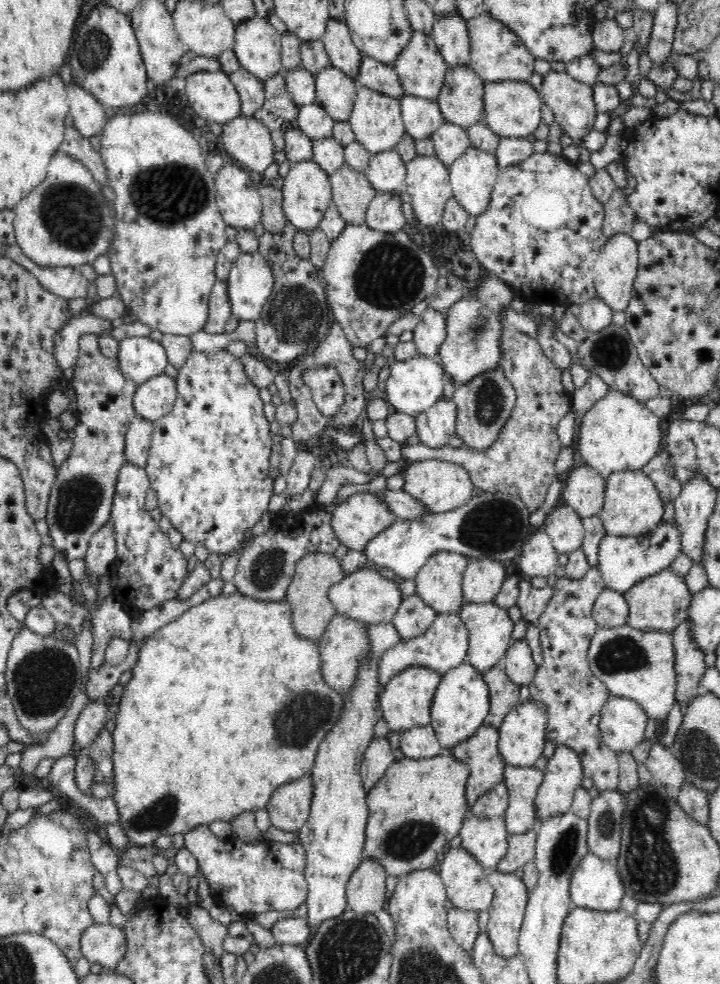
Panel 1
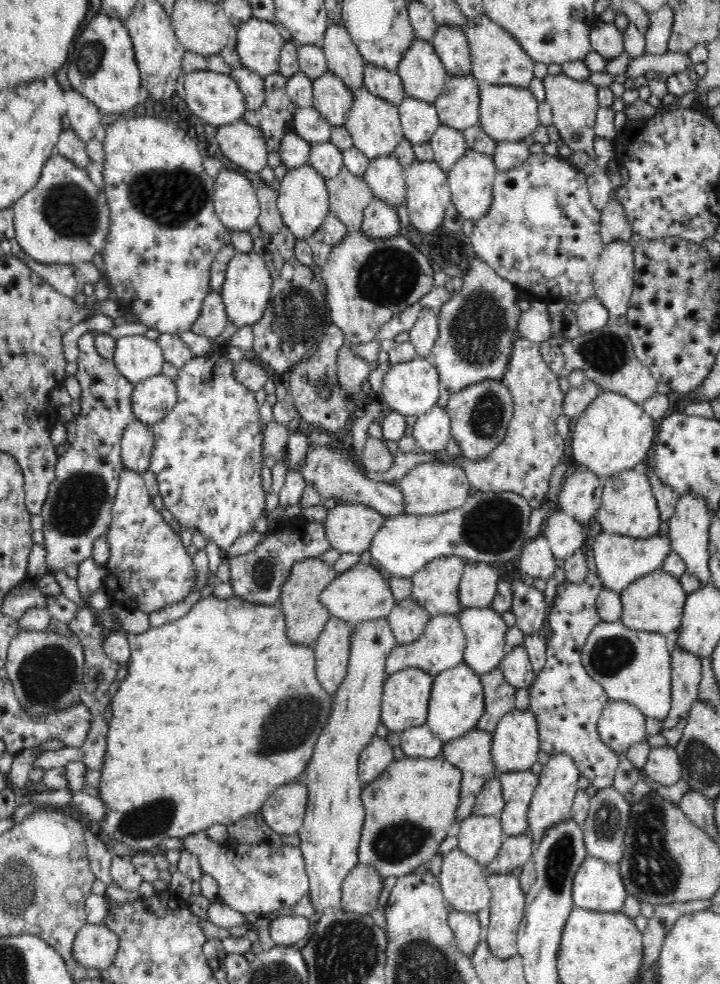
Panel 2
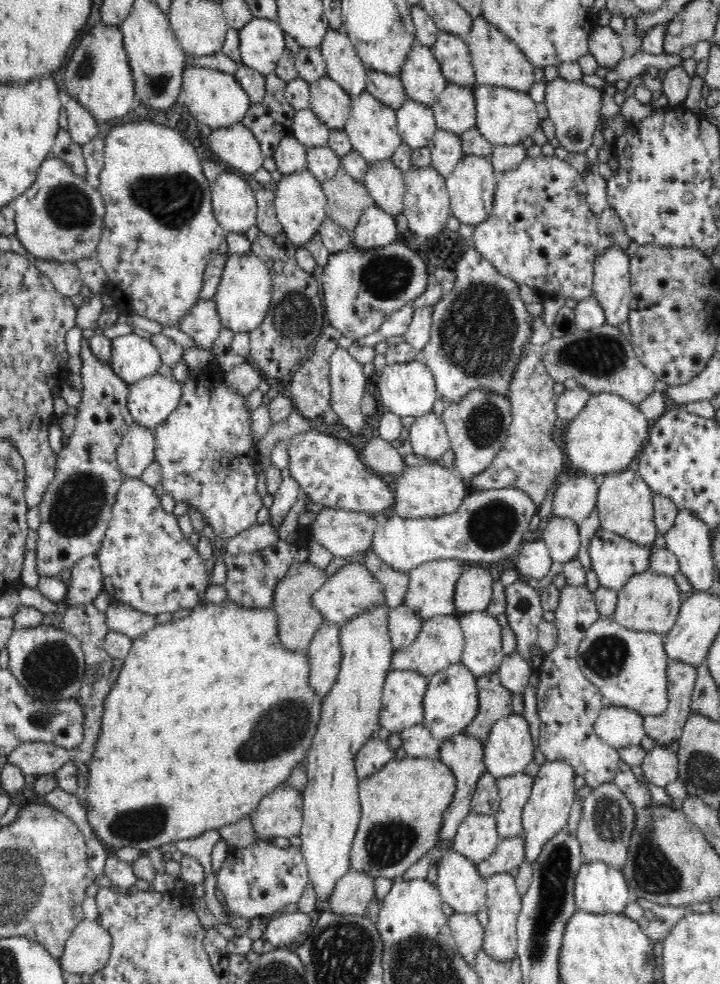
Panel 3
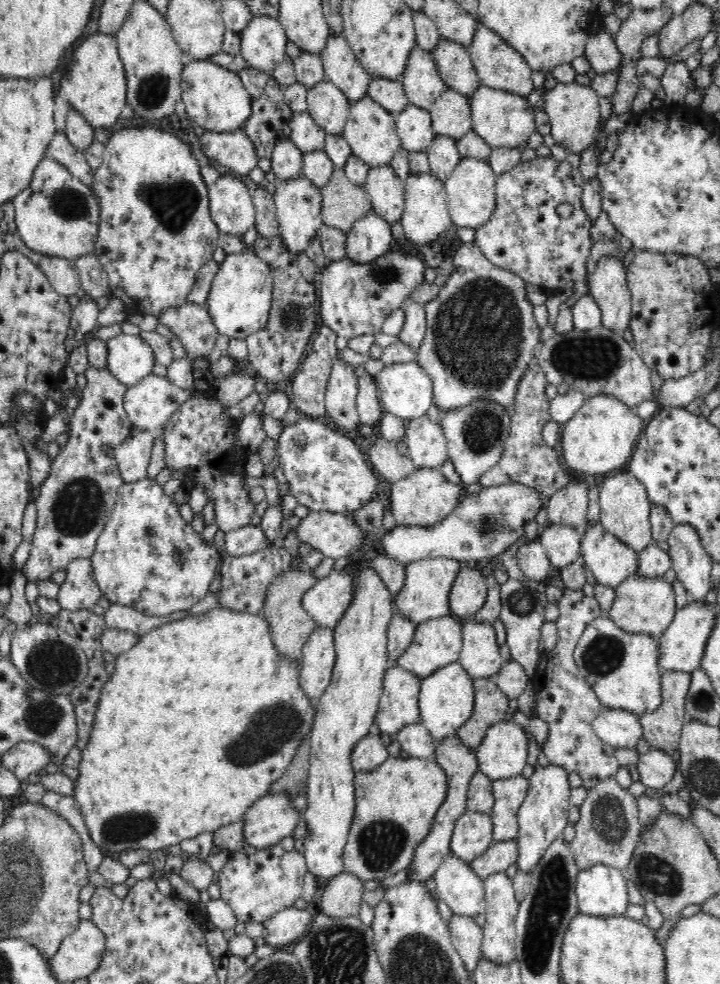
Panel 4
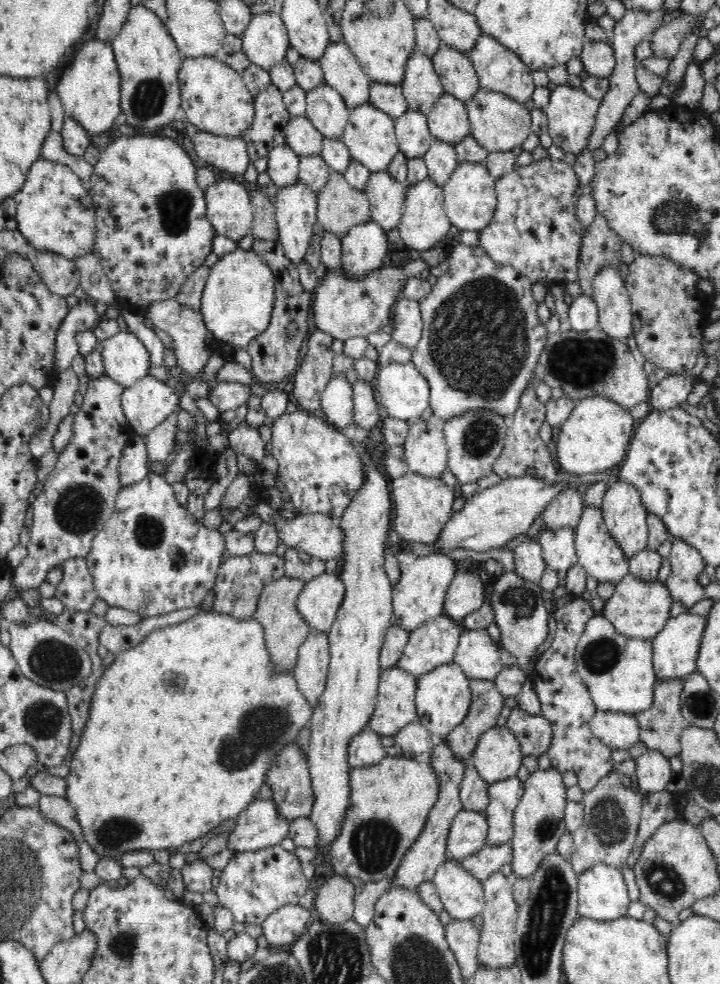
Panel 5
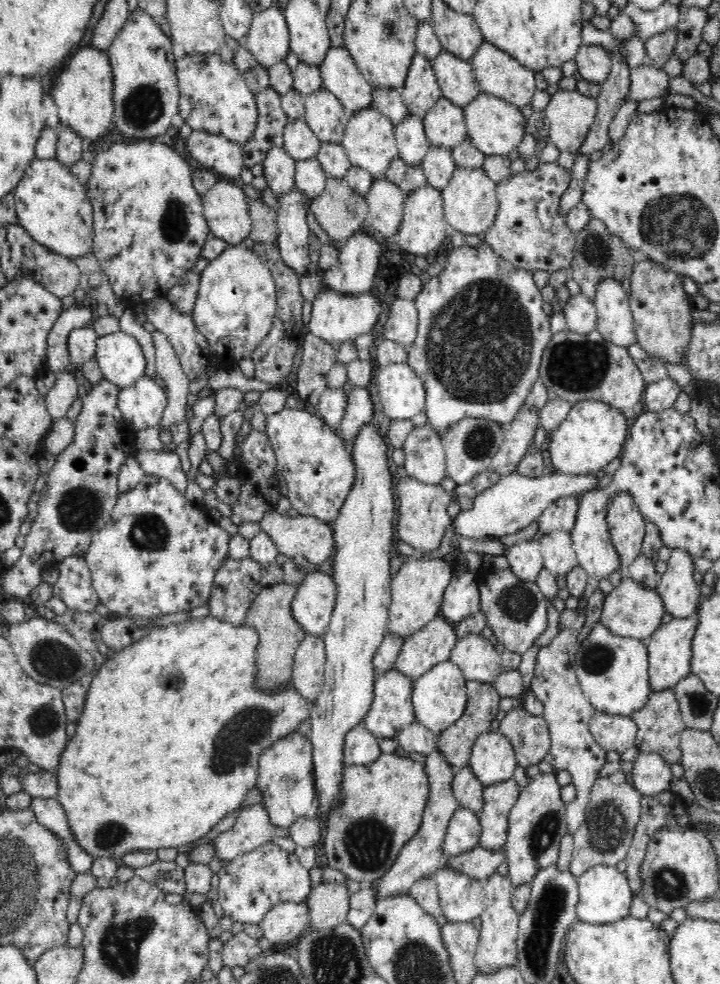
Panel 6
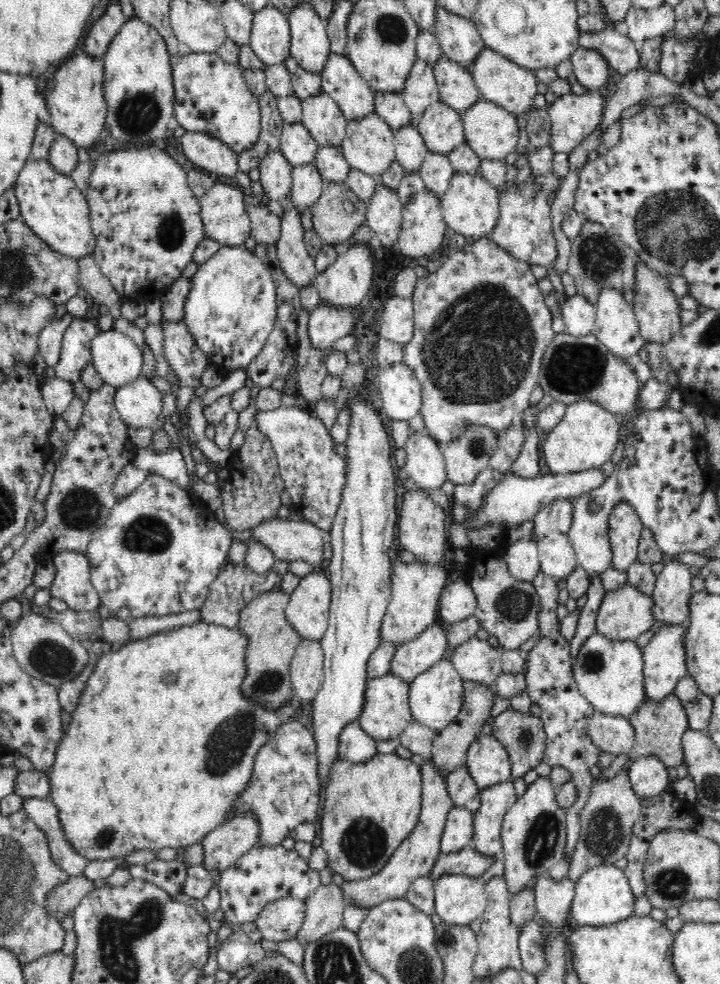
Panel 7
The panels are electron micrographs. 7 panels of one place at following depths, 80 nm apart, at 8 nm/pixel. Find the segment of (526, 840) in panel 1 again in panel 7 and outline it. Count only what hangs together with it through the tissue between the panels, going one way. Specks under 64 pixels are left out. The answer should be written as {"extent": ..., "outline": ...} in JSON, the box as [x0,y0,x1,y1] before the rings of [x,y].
{"extent":[430,842,494,880],"outline":[[[472,842],[468,843],[462,850],[452,853],[442,852],[430,872],[432,880],[440,878],[445,874],[463,874],[480,878],[494,862],[494,857],[488,857],[484,853],[476,851]]]}

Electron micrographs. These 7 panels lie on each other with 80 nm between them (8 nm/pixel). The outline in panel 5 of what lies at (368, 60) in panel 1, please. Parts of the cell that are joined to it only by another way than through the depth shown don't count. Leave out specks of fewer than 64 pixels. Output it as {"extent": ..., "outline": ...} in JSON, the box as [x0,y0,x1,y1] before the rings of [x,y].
{"extent":[370,83,409,120],"outline":[[[372,83],[370,87],[370,103],[376,109],[382,110],[393,120],[400,118],[404,112],[409,110],[408,102],[402,93],[399,84]]]}

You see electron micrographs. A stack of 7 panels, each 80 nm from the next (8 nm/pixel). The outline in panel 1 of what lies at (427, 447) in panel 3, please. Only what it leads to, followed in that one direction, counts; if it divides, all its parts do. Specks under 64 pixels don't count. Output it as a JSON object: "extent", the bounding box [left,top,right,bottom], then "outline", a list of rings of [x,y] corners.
{"extent":[415,399,456,449],"outline":[[[442,399],[415,416],[416,434],[424,445],[437,449],[455,436],[456,403]]]}

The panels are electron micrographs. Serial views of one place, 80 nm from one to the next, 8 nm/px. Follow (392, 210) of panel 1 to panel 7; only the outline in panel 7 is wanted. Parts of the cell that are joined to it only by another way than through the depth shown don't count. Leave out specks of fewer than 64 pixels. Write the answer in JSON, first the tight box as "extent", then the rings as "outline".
{"extent":[313,242,374,310],"outline":[[[364,242],[356,243],[346,253],[338,255],[332,266],[329,266],[324,272],[317,273],[313,284],[316,285],[318,296],[324,303],[354,310],[353,308],[364,300],[372,286],[372,270],[374,270],[374,262],[370,247]]]}

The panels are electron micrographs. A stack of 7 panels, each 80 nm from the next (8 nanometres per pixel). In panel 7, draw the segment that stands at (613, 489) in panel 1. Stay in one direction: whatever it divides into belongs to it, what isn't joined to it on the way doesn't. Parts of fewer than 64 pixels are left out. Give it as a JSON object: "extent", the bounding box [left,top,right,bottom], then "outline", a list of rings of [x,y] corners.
{"extent":[609,502,643,571],"outline":[[[619,502],[609,516],[609,542],[613,553],[612,566],[618,571],[628,571],[628,567],[637,561],[637,549],[643,530],[639,514],[630,503]]]}

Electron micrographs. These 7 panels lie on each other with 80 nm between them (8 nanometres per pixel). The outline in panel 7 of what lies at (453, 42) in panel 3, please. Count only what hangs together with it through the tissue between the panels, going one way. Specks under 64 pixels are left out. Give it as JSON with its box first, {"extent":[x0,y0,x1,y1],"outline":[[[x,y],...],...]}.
{"extent":[432,56,480,112],"outline":[[[446,56],[432,65],[441,101],[453,110],[464,112],[480,99],[478,87],[467,68]]]}

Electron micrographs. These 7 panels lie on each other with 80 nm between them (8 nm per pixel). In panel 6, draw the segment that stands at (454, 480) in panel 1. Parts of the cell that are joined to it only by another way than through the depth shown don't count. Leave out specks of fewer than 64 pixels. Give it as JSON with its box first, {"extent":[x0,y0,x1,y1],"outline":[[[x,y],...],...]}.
{"extent":[395,474,455,553],"outline":[[[408,474],[395,480],[396,496],[398,496],[398,538],[414,547],[415,553],[430,553],[440,547],[446,528],[451,524],[448,504],[455,499],[454,494],[447,492],[439,484],[424,484]]]}

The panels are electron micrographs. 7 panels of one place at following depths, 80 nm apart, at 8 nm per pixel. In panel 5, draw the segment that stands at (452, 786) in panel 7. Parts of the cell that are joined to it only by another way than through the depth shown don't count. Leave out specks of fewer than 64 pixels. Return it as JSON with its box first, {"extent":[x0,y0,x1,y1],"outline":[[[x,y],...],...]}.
{"extent":[460,761,490,813],"outline":[[[472,761],[466,766],[466,774],[460,782],[460,801],[464,809],[483,813],[490,802],[489,784],[480,777]]]}

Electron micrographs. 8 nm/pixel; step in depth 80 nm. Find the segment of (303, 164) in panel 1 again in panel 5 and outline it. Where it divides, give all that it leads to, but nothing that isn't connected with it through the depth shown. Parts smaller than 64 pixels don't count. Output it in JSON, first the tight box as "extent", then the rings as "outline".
{"extent":[275,181,317,264],"outline":[[[297,181],[292,186],[280,187],[275,197],[275,217],[284,255],[298,264],[305,260],[316,217],[317,193]]]}

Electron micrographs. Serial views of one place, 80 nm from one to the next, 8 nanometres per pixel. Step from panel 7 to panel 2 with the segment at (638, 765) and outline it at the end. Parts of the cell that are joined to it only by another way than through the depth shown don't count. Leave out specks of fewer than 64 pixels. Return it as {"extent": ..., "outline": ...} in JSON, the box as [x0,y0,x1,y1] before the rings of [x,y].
{"extent":[643,746,682,787],"outline":[[[669,746],[652,748],[643,769],[654,782],[665,787],[676,784],[682,776],[676,751]]]}

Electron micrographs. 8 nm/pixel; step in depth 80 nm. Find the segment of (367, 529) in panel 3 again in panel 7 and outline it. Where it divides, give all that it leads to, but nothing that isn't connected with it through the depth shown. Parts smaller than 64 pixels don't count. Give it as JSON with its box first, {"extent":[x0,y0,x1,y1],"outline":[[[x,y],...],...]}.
{"extent":[250,518,329,566],"outline":[[[274,518],[254,528],[250,542],[264,544],[277,560],[304,560],[313,566],[322,565],[329,534],[308,520]]]}

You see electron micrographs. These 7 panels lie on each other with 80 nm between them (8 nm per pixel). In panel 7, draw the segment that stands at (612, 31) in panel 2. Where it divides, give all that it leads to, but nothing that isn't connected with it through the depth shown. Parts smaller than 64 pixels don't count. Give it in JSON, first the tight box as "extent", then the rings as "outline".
{"extent":[570,46,612,92],"outline":[[[579,46],[570,60],[575,78],[586,89],[597,92],[609,81],[612,72],[611,67],[606,63],[600,52]]]}

